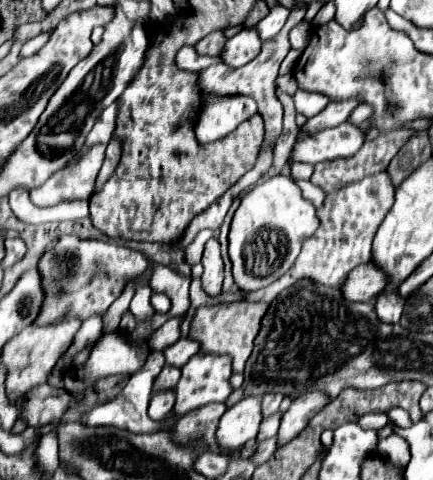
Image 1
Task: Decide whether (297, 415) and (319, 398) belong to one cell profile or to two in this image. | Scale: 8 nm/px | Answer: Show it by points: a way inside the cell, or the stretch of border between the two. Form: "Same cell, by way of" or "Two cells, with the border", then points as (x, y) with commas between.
Same cell, by way of (308, 405)

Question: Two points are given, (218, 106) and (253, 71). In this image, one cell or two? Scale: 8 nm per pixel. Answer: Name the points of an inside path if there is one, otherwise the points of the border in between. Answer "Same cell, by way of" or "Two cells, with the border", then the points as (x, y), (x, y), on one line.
Two cells, with the border (206, 97), (207, 95), (246, 95), (252, 97), (256, 101), (258, 112)

